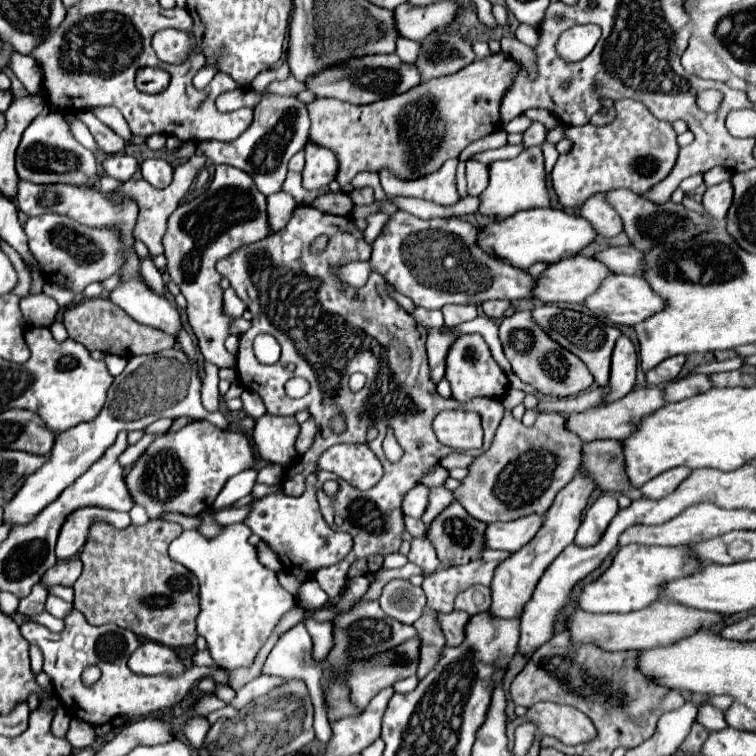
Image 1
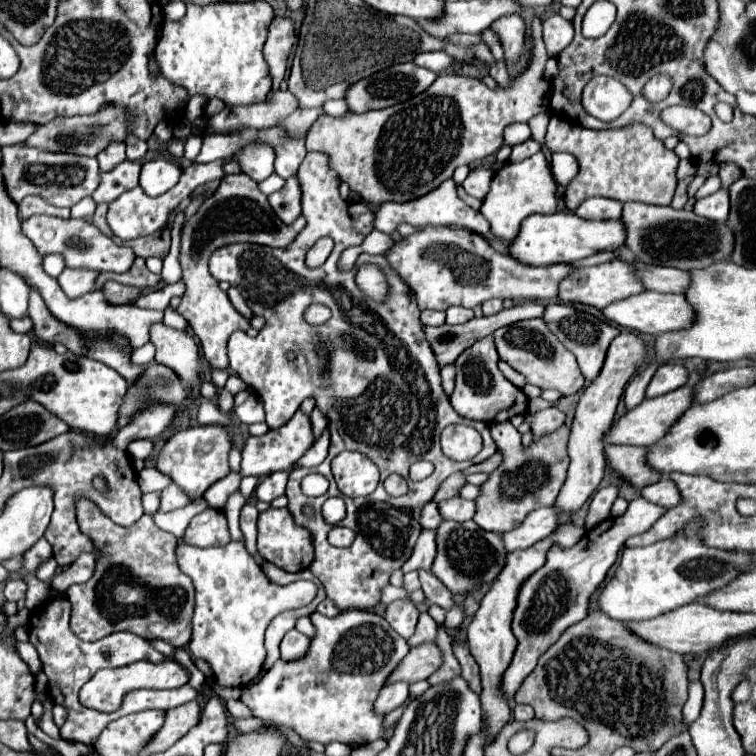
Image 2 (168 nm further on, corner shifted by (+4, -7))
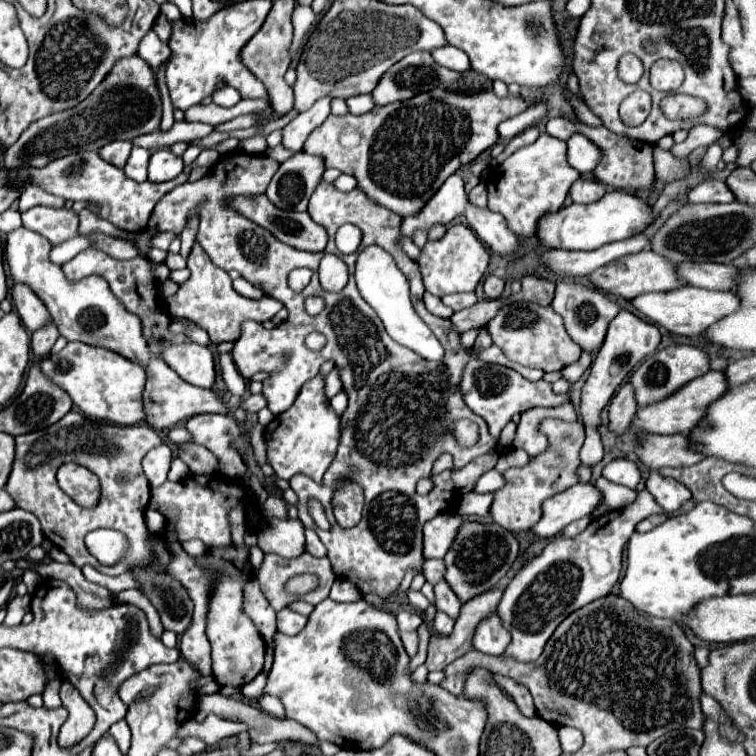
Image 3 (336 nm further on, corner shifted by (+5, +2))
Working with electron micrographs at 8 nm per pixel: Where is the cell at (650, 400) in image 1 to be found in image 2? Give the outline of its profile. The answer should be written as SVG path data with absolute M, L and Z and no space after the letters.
M680 387L678 391L654 397L654 399L644 399L638 407L626 411L618 421L612 423L612 429L604 435L606 445L654 445L666 431L668 427L692 405L692 389L690 387Z

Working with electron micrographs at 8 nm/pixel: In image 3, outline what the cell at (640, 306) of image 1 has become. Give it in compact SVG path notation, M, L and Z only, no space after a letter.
M687 286L687 288L671 290L671 292L641 294L633 300L633 306L649 320L665 326L669 332L675 332L679 336L703 336L711 324L739 310L741 300L735 292L715 292L715 290Z

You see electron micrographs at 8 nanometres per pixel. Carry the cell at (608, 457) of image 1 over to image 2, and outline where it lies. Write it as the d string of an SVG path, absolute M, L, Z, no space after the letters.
M606 445L604 455L612 471L616 471L624 481L636 489L644 489L660 479L660 473L646 465L646 447L630 445Z

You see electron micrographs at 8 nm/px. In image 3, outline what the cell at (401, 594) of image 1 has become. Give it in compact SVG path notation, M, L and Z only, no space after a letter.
M401 610L397 614L397 624L399 624L399 630L409 630L409 632L415 632L419 626L421 626L423 618L419 612L413 612L413 610Z

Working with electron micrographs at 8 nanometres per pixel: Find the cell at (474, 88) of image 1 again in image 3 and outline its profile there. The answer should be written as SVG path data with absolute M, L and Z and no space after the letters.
M435 88L431 92L419 94L417 98L395 102L387 106L377 106L373 112L363 116L329 116L317 130L313 130L303 146L309 154L319 154L325 158L327 168L337 168L343 174L349 174L357 180L357 188L367 194L369 200L377 202L379 206L385 206L401 216L413 216L421 212L421 206L441 188L441 184L463 164L469 164L475 160L483 150L497 144L497 126L521 114L531 104L507 96L497 98L493 90L477 92L477 94L455 94L445 92L441 88Z

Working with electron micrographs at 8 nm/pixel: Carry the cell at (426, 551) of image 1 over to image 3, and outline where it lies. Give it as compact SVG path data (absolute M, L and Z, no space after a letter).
M443 580L439 584L435 584L435 596L437 596L437 610L445 612L447 616L451 616L453 620L457 620L457 614L459 614L459 608L461 608L461 602L457 600L457 596L453 594L453 590L449 588L449 584Z

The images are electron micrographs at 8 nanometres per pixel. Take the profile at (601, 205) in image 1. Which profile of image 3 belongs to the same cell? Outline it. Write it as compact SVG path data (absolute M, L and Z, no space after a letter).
M579 178L573 186L571 186L571 198L577 204L589 204L589 202L597 202L599 198L603 198L607 192L607 186L601 182L595 182L593 178Z

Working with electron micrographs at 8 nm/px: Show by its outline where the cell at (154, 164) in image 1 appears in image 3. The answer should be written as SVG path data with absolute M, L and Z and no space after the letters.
M157 150L149 162L149 180L151 182L167 182L183 172L183 160L175 156L171 150Z

